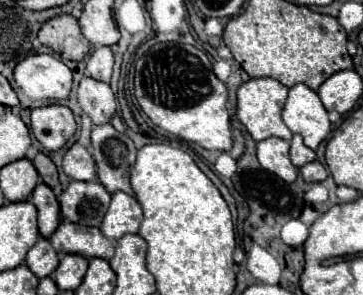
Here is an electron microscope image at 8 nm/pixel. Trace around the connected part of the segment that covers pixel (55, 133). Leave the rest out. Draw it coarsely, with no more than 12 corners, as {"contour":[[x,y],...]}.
{"contour":[[65,105],[31,111],[31,133],[45,151],[61,149],[75,133]]}

